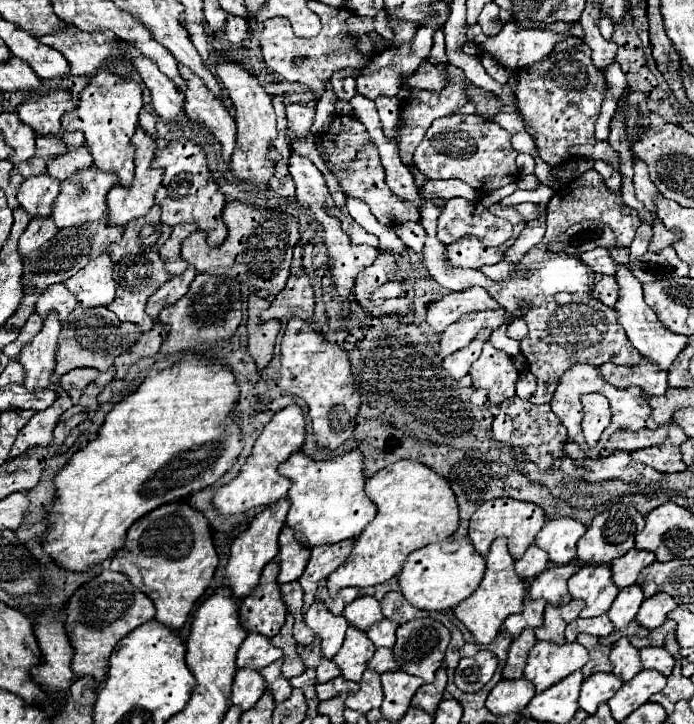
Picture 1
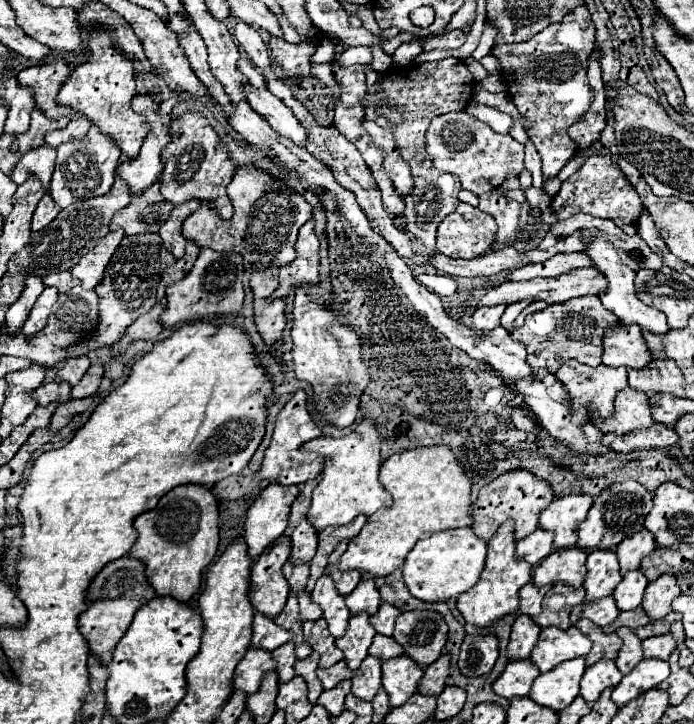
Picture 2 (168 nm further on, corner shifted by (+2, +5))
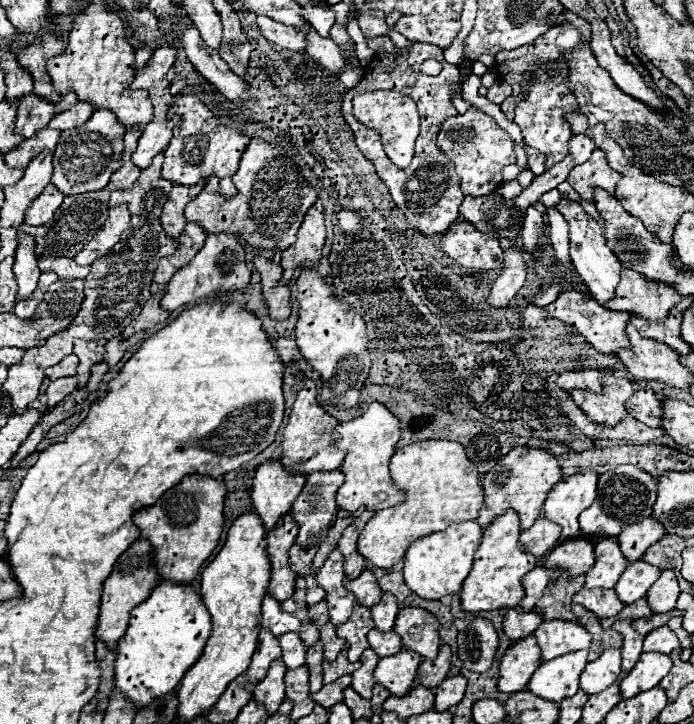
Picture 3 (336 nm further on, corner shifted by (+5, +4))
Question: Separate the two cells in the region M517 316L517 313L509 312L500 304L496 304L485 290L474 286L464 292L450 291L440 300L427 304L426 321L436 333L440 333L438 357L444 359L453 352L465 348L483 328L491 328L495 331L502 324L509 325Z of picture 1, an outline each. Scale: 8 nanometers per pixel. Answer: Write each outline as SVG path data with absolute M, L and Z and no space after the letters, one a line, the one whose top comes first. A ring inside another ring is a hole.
M474 286L464 292L450 291L440 300L427 304L426 321L432 329L436 330L436 333L442 333L467 313L500 308L502 306L490 299L485 290Z
M503 308L465 314L440 333L439 359L444 359L453 352L465 348L483 328L491 328L495 331L502 324L509 325L513 320L516 320L517 316L517 313L509 312L509 310Z

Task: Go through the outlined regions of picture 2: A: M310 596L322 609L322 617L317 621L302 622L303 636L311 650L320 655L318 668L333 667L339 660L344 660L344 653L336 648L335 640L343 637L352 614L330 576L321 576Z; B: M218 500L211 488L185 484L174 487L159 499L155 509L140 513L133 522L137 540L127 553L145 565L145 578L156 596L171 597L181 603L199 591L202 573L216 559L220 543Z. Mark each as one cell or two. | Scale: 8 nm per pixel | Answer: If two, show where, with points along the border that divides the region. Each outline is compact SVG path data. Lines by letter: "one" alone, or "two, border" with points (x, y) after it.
A: two, border (322, 615), (328, 632), (335, 639)
B: one

